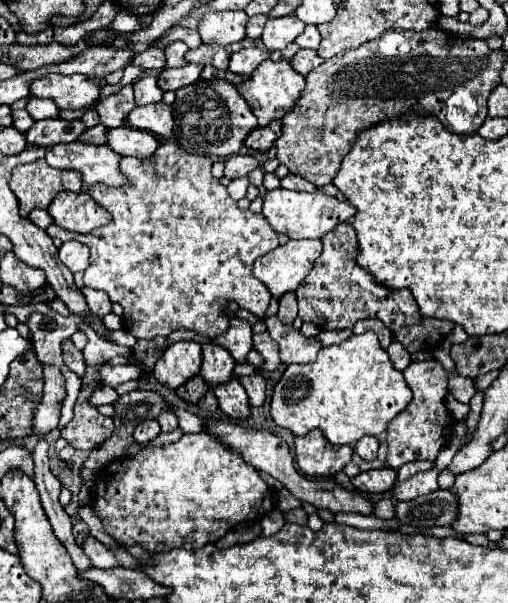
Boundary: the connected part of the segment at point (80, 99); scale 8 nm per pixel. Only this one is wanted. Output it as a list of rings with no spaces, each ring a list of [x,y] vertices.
[[[48,73],[30,83],[30,95],[52,99],[58,109],[84,109],[96,101],[100,87],[82,75]]]

